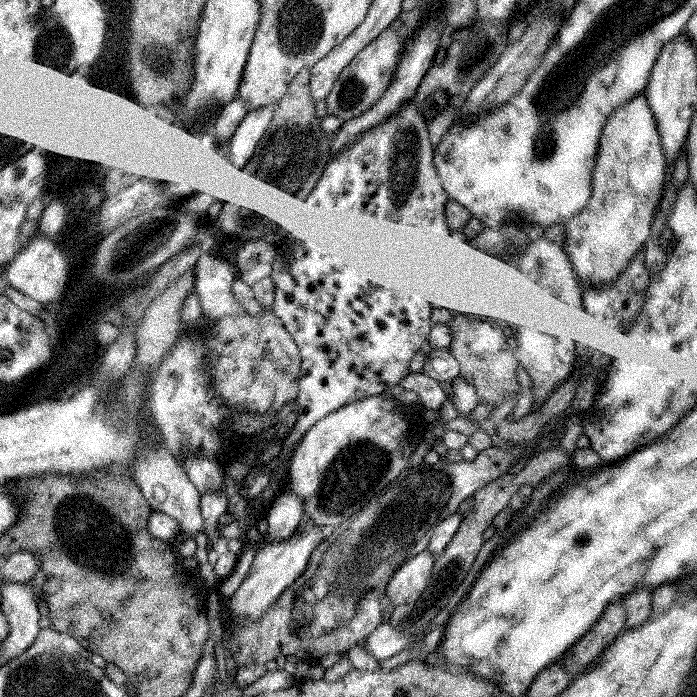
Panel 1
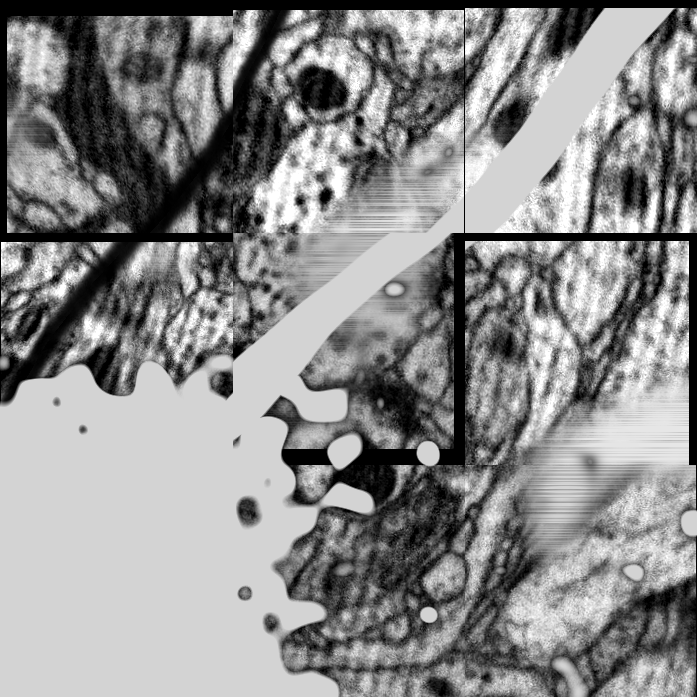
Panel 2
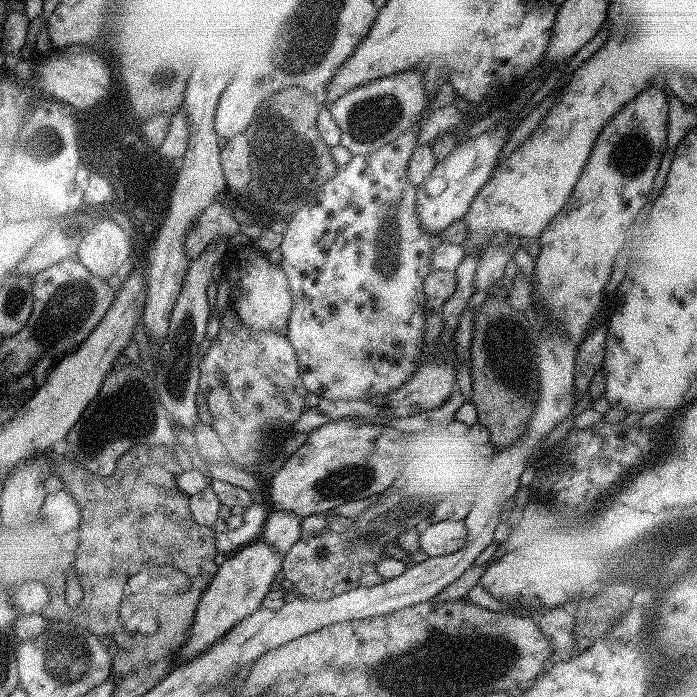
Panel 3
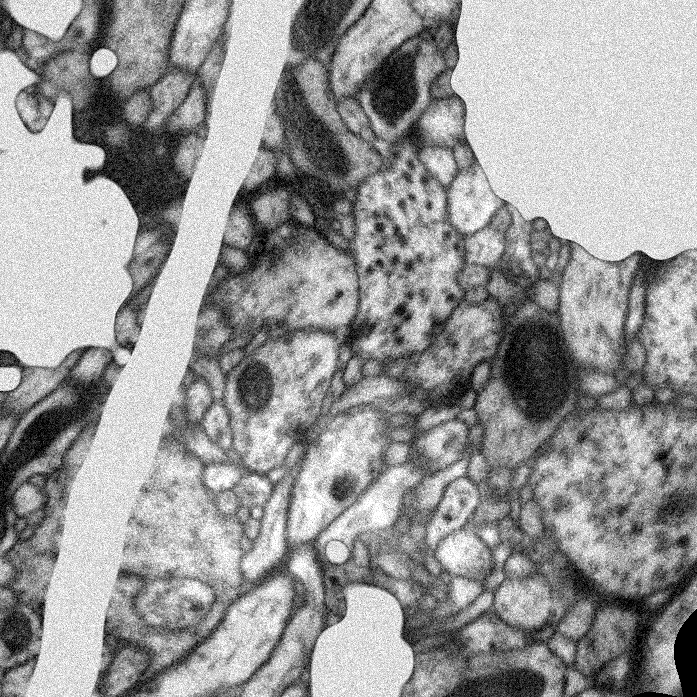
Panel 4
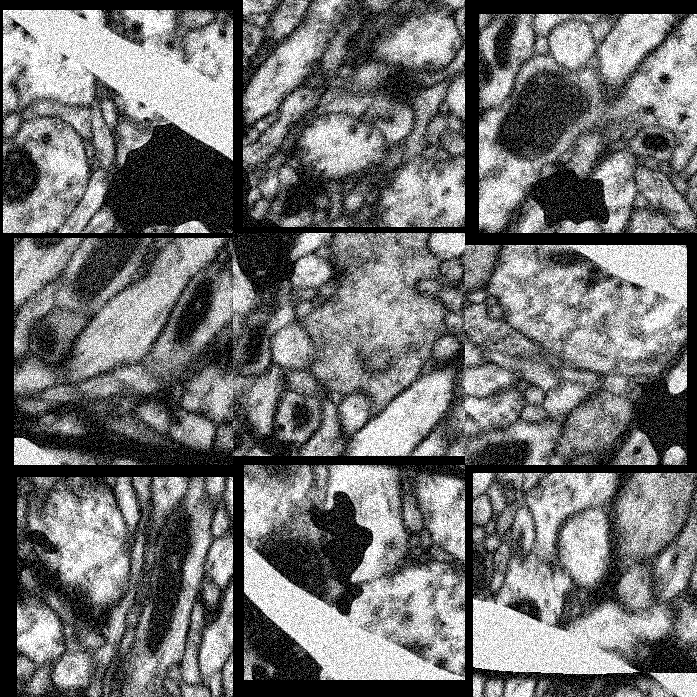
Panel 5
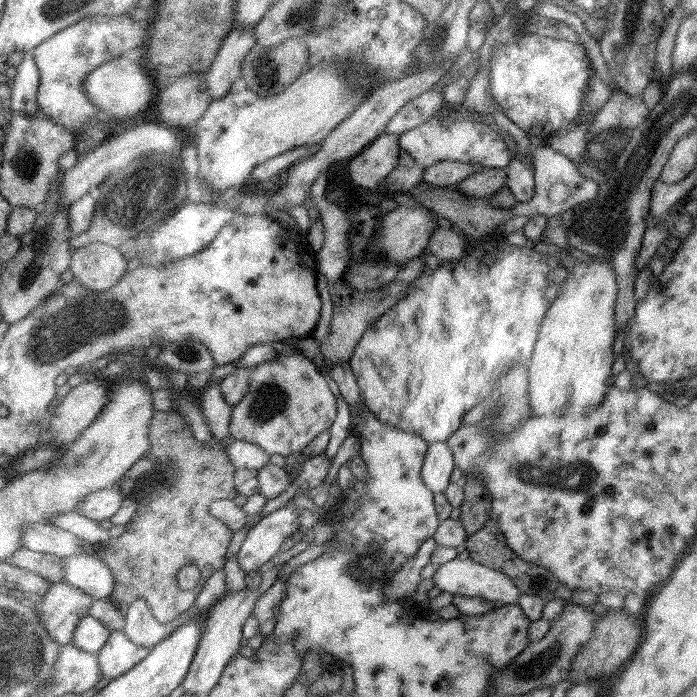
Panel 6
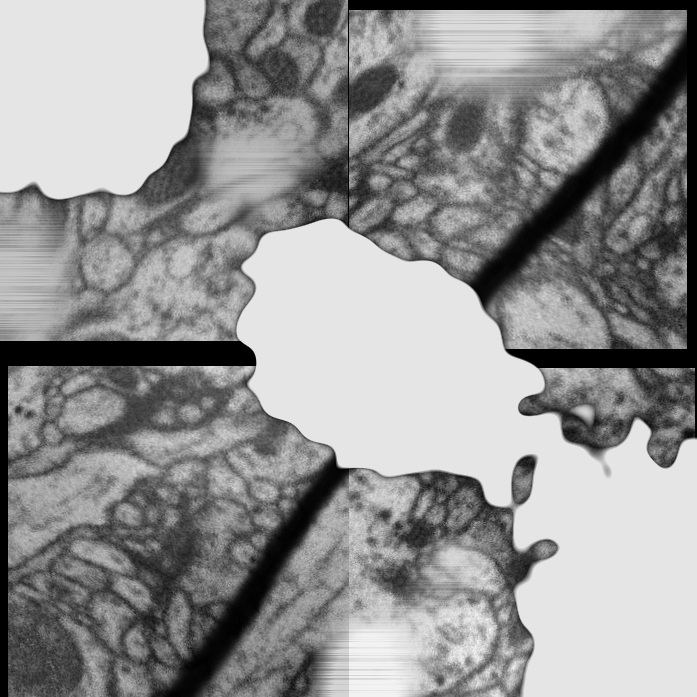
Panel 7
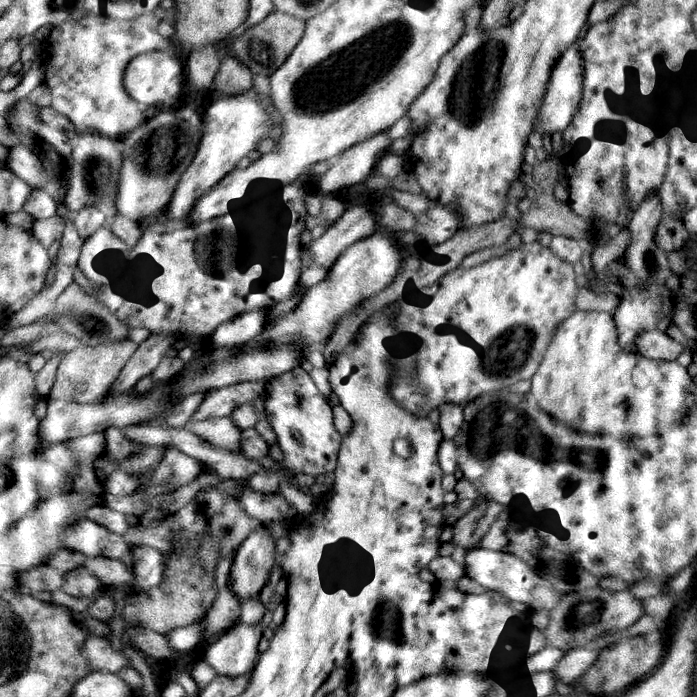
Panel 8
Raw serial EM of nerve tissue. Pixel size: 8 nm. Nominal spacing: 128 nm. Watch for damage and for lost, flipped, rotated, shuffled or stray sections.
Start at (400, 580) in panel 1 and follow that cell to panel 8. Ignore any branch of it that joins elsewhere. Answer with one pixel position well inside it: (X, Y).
(499, 570)

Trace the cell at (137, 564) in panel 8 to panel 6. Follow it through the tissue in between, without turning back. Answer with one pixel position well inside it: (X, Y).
(140, 624)

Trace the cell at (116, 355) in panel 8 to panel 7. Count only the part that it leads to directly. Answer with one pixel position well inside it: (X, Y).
(93, 410)

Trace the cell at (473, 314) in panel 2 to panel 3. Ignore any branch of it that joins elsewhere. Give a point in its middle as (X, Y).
(491, 265)

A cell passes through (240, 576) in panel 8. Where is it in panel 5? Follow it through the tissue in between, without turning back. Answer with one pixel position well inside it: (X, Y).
(289, 65)

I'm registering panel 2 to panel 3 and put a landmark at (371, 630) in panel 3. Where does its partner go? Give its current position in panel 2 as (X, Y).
(384, 688)

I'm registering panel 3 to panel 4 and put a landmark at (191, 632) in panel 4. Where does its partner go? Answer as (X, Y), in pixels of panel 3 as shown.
(170, 623)

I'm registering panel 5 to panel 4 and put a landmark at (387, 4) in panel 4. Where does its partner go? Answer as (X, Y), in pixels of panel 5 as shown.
(166, 259)

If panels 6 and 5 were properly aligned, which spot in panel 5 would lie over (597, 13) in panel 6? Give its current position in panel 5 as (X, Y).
(154, 494)

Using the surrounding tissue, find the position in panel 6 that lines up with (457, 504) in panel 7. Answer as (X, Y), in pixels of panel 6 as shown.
(470, 521)

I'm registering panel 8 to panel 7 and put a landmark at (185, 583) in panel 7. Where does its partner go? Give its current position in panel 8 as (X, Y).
(150, 557)

